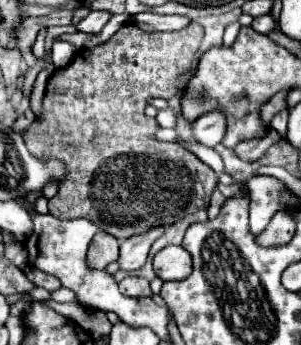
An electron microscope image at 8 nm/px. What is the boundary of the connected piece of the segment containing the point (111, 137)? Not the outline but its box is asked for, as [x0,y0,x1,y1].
[23,21,217,241]

